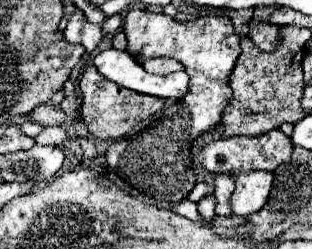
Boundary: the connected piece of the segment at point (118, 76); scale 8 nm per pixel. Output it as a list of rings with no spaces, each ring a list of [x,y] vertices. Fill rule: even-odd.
[[[119,49],[101,51],[93,59],[93,65],[105,79],[143,95],[153,95],[161,99],[181,99],[189,91],[187,87],[189,77],[185,71],[169,73],[165,77],[151,75],[141,67],[141,63],[137,63],[131,55],[127,55],[127,51]]]

